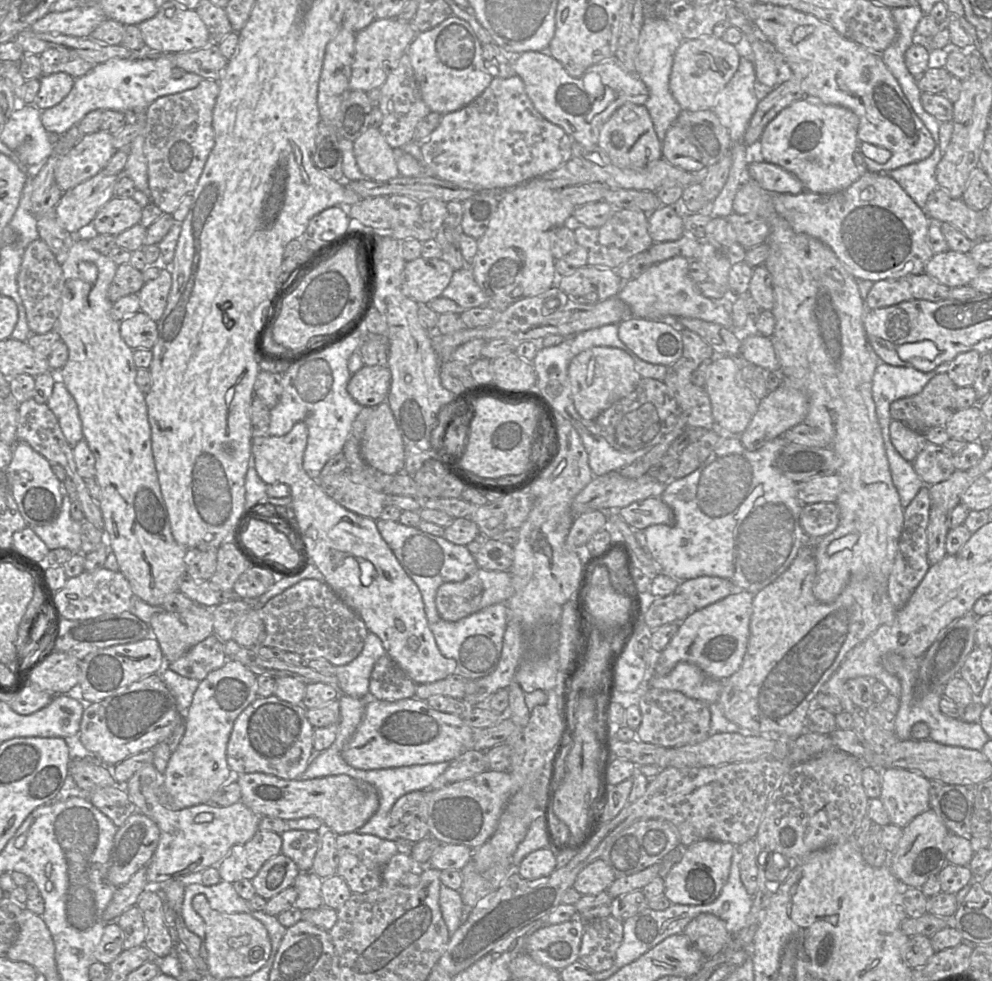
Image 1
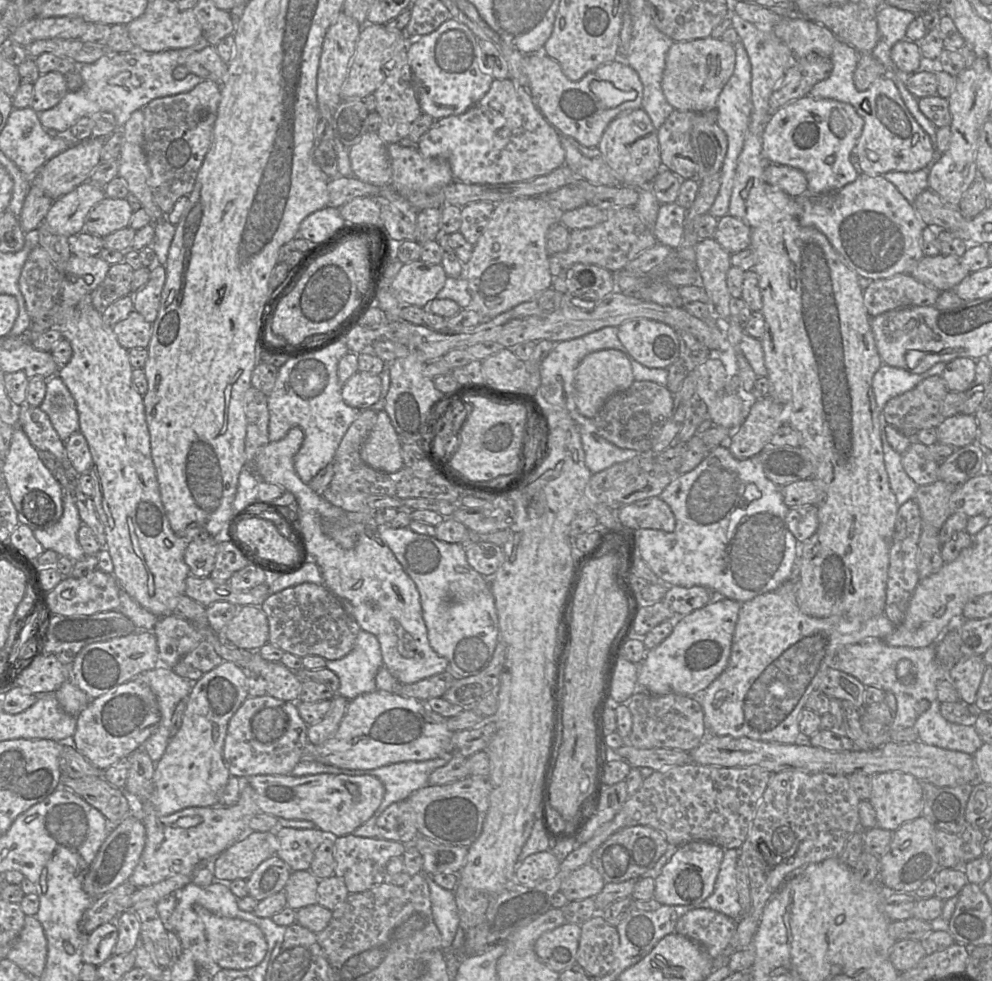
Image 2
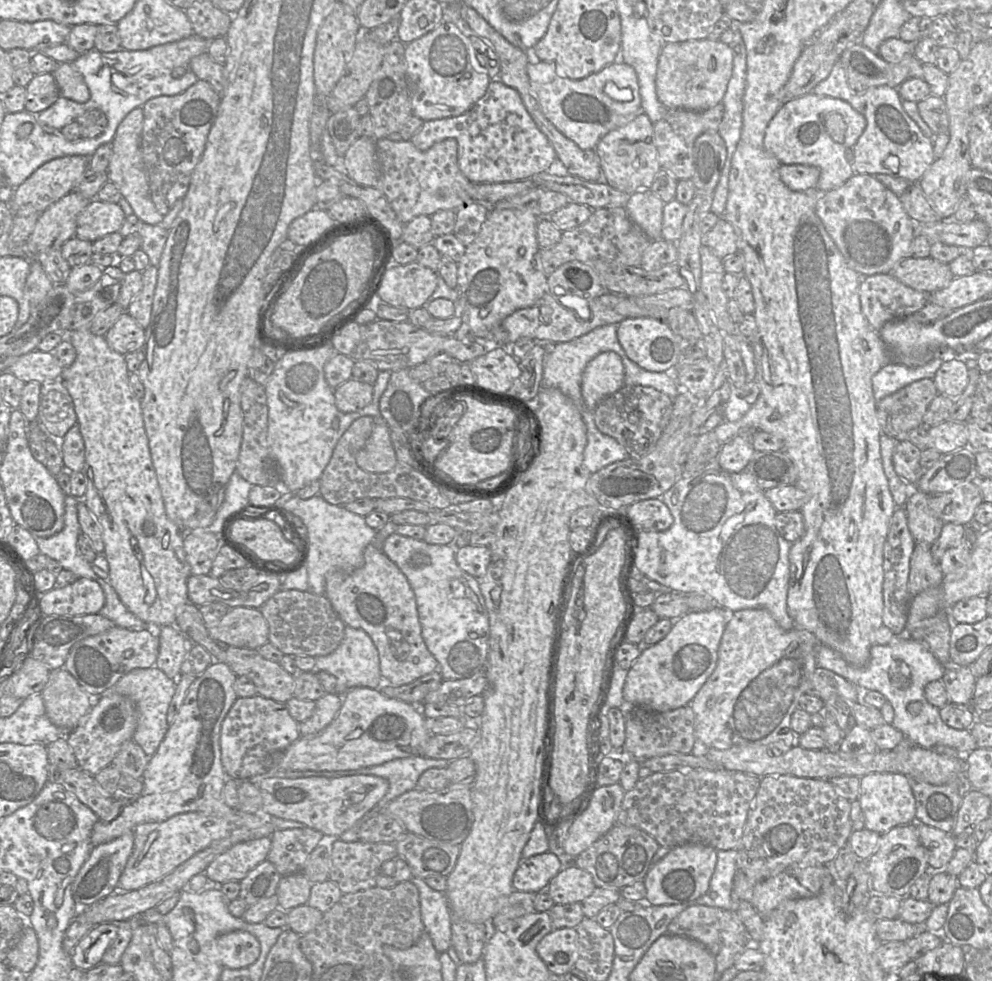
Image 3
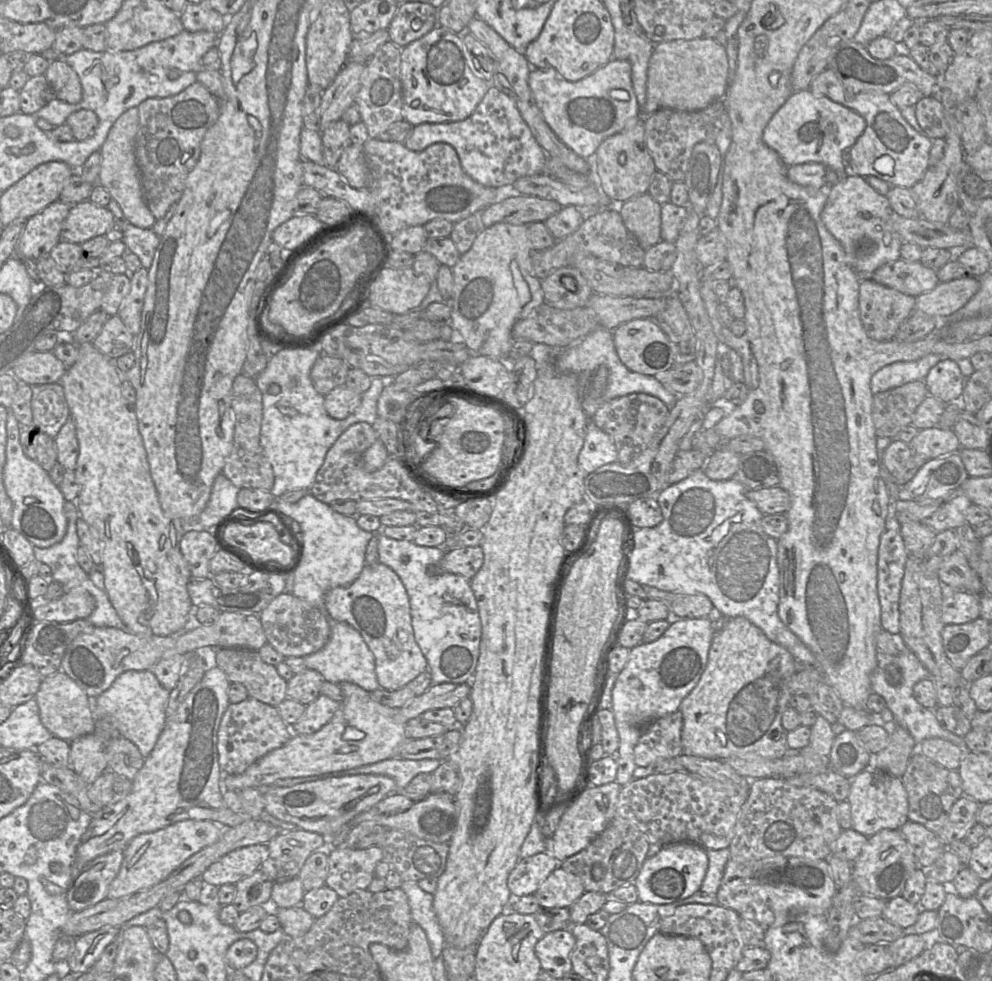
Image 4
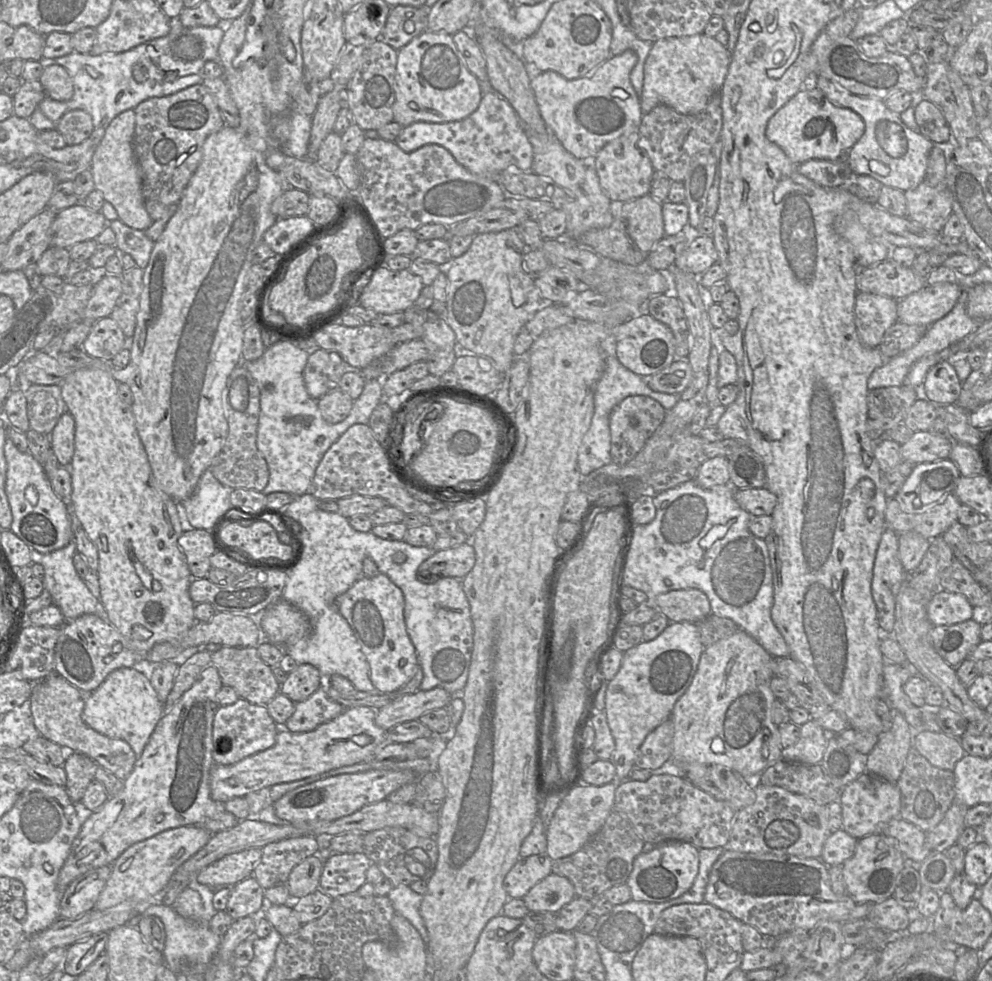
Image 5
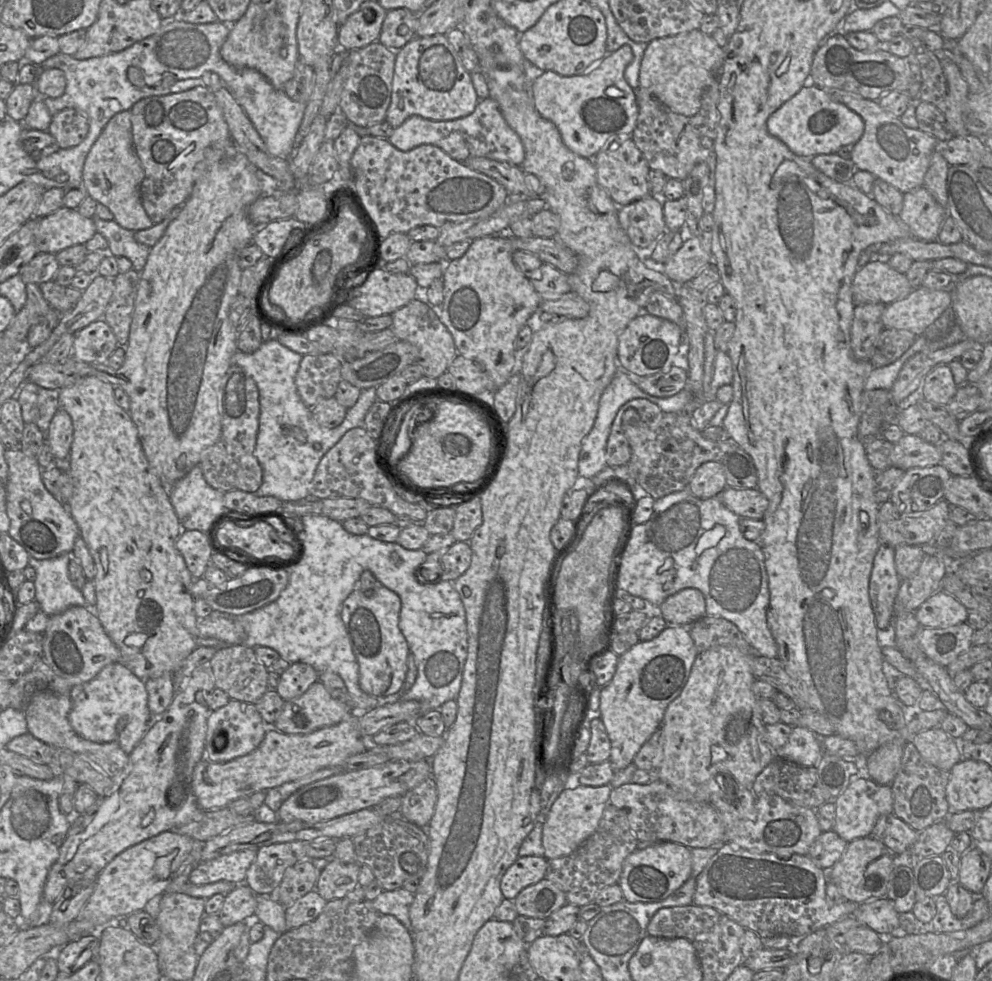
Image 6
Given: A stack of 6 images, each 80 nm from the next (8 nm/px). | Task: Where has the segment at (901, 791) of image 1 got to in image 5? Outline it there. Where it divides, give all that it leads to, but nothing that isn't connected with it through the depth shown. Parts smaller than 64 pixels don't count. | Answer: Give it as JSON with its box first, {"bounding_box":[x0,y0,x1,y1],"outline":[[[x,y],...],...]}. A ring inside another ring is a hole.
{"bounding_box":[838,772,900,840],"outline":[[[868,772],[845,786],[838,801],[842,807],[842,829],[857,840],[882,833],[892,819],[900,816],[900,790],[897,785]]]}

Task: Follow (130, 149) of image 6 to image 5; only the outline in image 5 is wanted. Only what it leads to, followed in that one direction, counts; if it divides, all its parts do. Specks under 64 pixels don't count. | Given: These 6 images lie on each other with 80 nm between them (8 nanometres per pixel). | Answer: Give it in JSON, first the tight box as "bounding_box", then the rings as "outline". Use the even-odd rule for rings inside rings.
{"bounding_box":[90,109,154,230],"outline":[[[134,109],[124,111],[116,116],[106,129],[105,135],[92,157],[90,168],[94,179],[95,189],[102,193],[105,201],[111,203],[114,206],[119,219],[129,227],[138,230],[146,230],[154,221],[150,217],[144,205],[144,197],[142,194],[142,170],[134,152],[134,132]]]}

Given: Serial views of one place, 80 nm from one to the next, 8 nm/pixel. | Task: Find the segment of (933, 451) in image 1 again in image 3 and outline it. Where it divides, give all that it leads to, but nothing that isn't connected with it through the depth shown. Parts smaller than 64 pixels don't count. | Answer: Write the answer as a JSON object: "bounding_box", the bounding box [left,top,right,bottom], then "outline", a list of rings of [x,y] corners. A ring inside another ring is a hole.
{"bounding_box":[892,440,924,485],"outline":[[[901,440],[896,443],[892,461],[895,472],[905,482],[916,485],[924,474],[920,465],[922,450],[909,440]]]}

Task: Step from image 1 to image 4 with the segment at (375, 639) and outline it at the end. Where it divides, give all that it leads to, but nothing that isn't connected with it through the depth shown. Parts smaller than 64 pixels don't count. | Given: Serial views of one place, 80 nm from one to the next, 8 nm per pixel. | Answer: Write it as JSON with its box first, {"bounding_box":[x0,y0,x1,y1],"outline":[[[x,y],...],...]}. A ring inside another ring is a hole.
{"bounding_box":[304,619,380,692],"outline":[[[330,619],[330,637],[319,651],[304,657],[307,668],[318,671],[324,680],[332,683],[351,682],[368,692],[380,687],[376,671],[375,657],[361,634],[346,622]]]}

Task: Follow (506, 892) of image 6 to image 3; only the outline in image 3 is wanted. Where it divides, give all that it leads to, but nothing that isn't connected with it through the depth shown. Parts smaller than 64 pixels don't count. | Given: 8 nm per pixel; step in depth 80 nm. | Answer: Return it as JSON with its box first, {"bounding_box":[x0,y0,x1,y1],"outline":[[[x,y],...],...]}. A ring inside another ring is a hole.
{"bounding_box":[512,851,561,893],"outline":[[[549,851],[520,859],[512,880],[513,889],[533,893],[545,891],[561,869],[559,858]]]}

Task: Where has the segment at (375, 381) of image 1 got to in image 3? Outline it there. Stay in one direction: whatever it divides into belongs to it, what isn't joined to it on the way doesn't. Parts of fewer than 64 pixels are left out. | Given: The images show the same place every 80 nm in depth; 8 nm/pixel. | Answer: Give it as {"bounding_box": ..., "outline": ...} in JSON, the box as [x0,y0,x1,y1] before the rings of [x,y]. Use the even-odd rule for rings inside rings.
{"bounding_box":[334,378,373,413],"outline":[[[353,378],[347,380],[334,389],[336,407],[344,413],[361,410],[372,401],[373,388]]]}

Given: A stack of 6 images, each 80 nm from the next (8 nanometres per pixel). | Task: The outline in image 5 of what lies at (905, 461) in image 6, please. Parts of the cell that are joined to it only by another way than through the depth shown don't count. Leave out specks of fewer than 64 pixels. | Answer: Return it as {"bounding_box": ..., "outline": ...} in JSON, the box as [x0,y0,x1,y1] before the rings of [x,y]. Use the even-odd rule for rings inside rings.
{"bounding_box":[901,431,954,464],"outline":[[[929,431],[914,432],[911,438],[901,445],[903,461],[913,464],[935,462],[949,458],[954,443],[947,435]]]}

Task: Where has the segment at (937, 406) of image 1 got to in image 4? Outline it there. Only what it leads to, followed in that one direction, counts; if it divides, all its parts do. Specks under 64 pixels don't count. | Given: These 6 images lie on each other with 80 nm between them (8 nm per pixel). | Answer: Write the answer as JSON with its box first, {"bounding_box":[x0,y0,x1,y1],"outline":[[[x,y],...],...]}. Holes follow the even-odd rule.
{"bounding_box":[872,380,929,437],"outline":[[[917,380],[873,395],[872,418],[877,437],[895,436],[912,424],[918,406],[929,395],[924,380]]]}

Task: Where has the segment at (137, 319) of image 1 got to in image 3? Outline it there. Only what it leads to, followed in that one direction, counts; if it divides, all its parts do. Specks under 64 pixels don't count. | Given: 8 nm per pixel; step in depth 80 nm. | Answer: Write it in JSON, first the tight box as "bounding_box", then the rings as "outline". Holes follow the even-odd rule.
{"bounding_box":[104,311,145,355],"outline":[[[124,311],[104,337],[112,350],[126,355],[143,348],[145,329],[140,327],[135,319]]]}

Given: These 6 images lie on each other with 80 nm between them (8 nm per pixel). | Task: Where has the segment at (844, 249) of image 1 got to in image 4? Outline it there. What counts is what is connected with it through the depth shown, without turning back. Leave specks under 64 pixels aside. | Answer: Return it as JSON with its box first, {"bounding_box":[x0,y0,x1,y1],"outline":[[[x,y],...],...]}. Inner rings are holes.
{"bounding_box":[821,175,903,274],"outline":[[[846,175],[827,188],[821,219],[842,245],[852,268],[872,274],[882,265],[900,259],[903,240],[893,227],[893,213],[887,197],[873,189],[864,177]]]}

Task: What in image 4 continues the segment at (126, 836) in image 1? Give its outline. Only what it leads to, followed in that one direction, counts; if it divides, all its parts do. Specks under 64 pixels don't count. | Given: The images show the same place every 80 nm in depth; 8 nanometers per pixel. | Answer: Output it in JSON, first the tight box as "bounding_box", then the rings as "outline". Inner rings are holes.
{"bounding_box":[66,851,123,912],"outline":[[[113,851],[87,863],[81,870],[73,865],[73,882],[66,899],[71,912],[79,912],[107,898],[109,886],[117,876],[123,851]]]}

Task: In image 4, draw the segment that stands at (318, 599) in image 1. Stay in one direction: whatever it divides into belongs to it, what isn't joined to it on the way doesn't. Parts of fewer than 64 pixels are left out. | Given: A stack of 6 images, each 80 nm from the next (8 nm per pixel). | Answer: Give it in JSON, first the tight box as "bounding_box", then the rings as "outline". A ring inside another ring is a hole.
{"bounding_box":[259,592,330,657],"outline":[[[290,592],[274,598],[259,614],[267,642],[284,657],[302,656],[322,649],[330,637],[330,618],[326,607],[319,609]]]}

